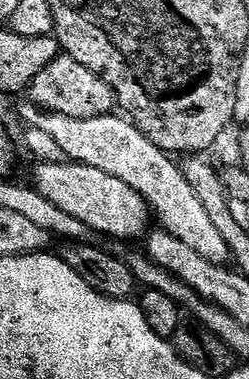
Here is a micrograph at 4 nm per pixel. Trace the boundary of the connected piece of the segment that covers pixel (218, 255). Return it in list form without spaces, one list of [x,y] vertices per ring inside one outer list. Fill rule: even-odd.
[[[30,101],[24,103],[19,115],[28,123],[26,126],[41,133],[49,133],[49,137],[57,141],[60,152],[68,160],[101,169],[137,189],[137,193],[141,193],[141,197],[150,205],[154,218],[163,222],[160,223],[162,230],[171,232],[185,241],[185,245],[197,249],[197,253],[201,253],[205,261],[224,265],[232,262],[231,250],[229,245],[225,245],[225,237],[221,237],[209,213],[205,213],[205,205],[201,205],[197,193],[193,193],[193,185],[189,185],[180,164],[175,164],[168,152],[147,142],[138,127],[127,121],[115,123],[114,114],[98,115],[95,119],[70,119],[64,115],[52,115],[50,111],[42,110]],[[119,138],[128,143],[127,151],[107,151],[107,139],[115,143]]]

